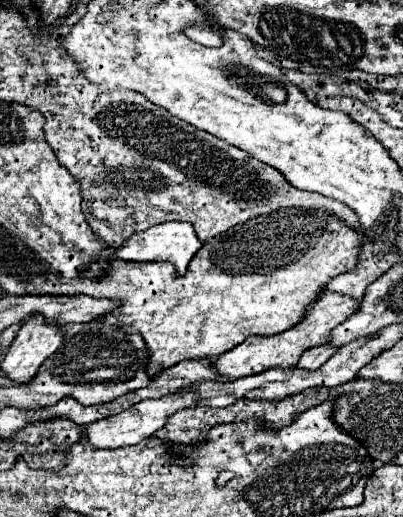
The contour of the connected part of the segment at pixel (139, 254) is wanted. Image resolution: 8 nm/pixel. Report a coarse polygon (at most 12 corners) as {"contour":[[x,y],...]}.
{"contour":[[190,222],[130,236],[110,260],[170,262],[184,276],[200,250]]}

